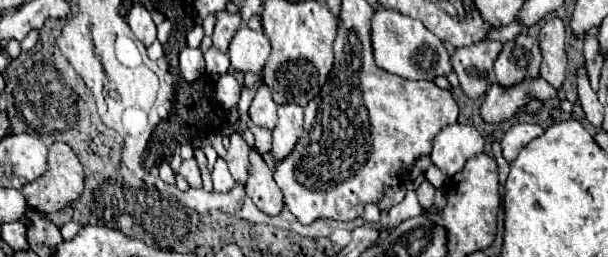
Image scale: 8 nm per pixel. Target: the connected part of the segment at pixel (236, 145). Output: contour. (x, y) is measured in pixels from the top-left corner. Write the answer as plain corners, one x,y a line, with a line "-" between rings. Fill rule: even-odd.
231,134
231,146
227,150
225,162
229,166
231,176
241,186
247,184
247,166
249,166
249,158
247,156
249,156
249,144
239,134

